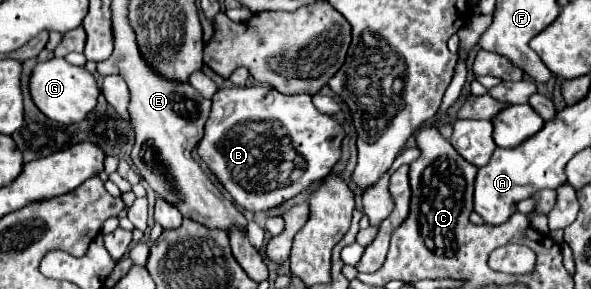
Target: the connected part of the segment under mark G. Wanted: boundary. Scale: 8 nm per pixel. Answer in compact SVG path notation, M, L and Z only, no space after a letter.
M51 59L45 63L35 65L29 77L29 91L31 99L37 109L57 123L79 123L91 113L97 105L97 83L93 75L89 75L83 67L73 67L65 59Z

